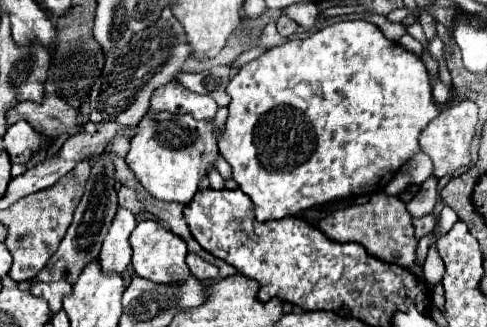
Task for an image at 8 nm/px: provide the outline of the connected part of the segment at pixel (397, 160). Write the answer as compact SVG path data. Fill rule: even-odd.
M346 19L338 21L338 25L328 25L308 37L292 39L284 45L272 47L264 51L258 59L246 63L234 79L228 83L228 95L232 97L228 105L228 121L224 125L224 137L218 141L220 151L224 151L224 159L232 167L232 177L240 185L240 189L252 199L256 205L256 221L270 221L270 219L282 219L288 215L298 215L304 209L320 207L338 199L350 199L356 195L372 195L378 191L384 191L384 187L390 183L390 179L396 175L396 171L414 155L420 151L418 135L420 131L442 111L442 107L432 103L430 97L430 83L428 83L428 71L422 63L422 59L414 53L408 53L404 47L400 47L394 41L388 41L384 33L370 21L364 19Z

